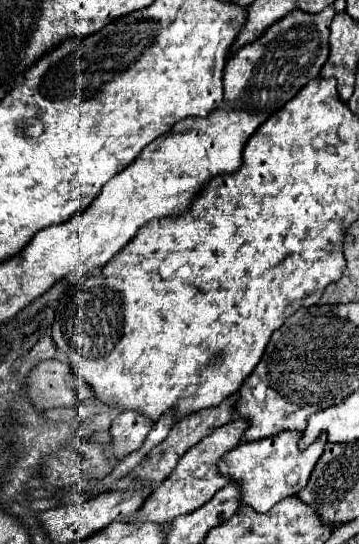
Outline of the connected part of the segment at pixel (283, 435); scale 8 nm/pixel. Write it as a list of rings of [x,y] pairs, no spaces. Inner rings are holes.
[[[302,430],[280,432],[264,440],[242,442],[222,456],[222,460],[218,462],[220,472],[242,484],[242,504],[252,506],[256,512],[268,512],[274,504],[288,496],[294,496],[296,492],[300,492],[300,488],[308,484],[316,460],[320,460],[320,452],[324,452],[326,440],[324,436],[320,436],[320,440],[314,440],[308,448],[298,448],[300,436]]]

